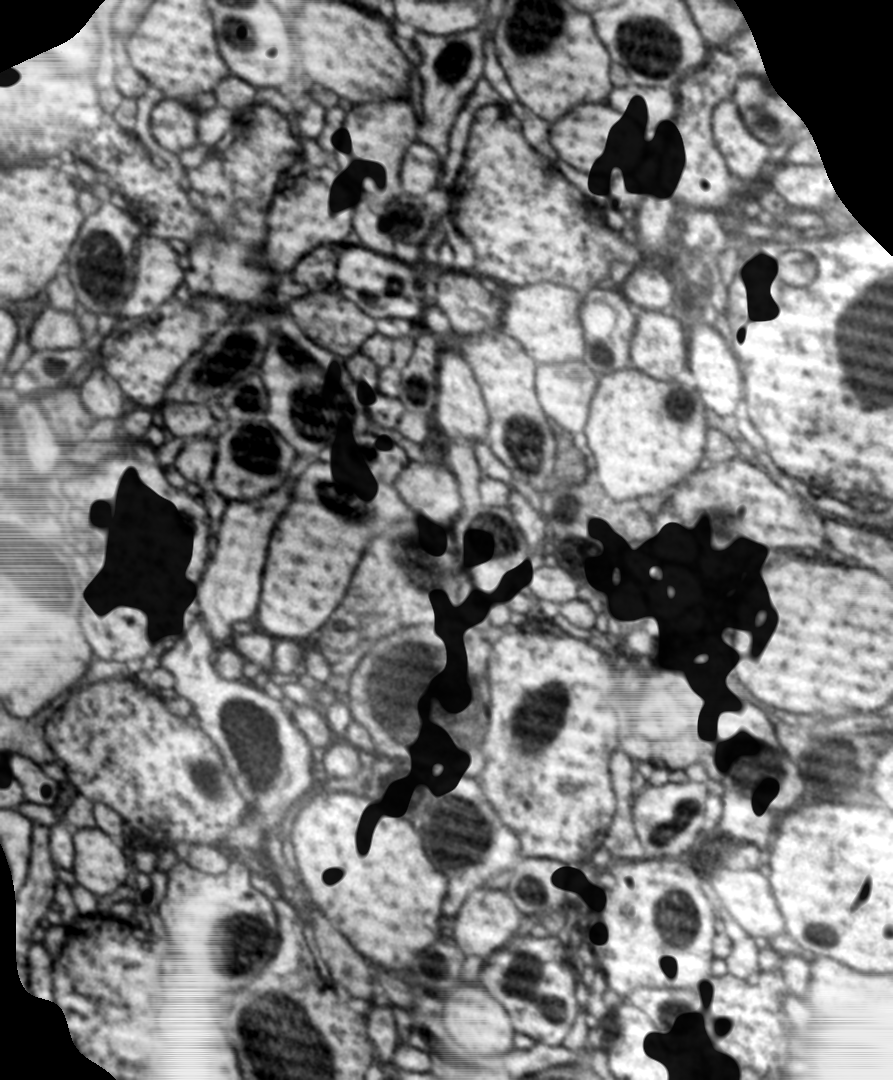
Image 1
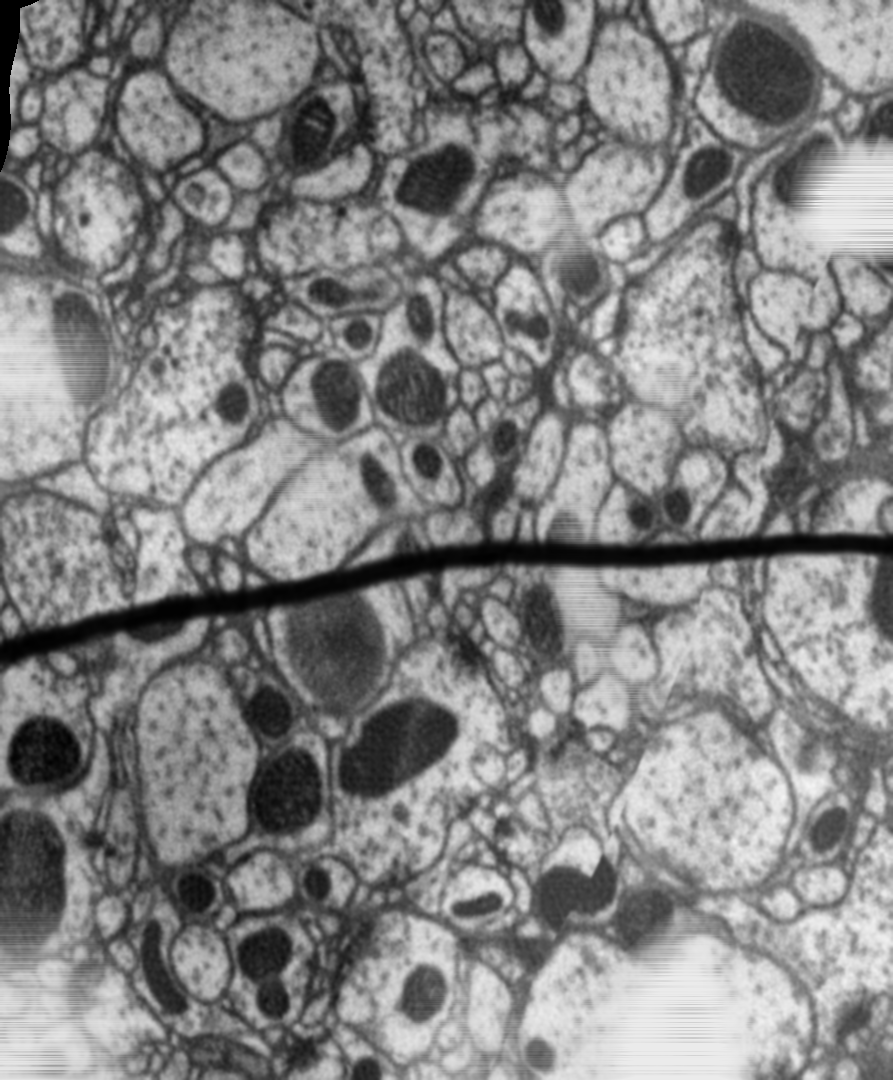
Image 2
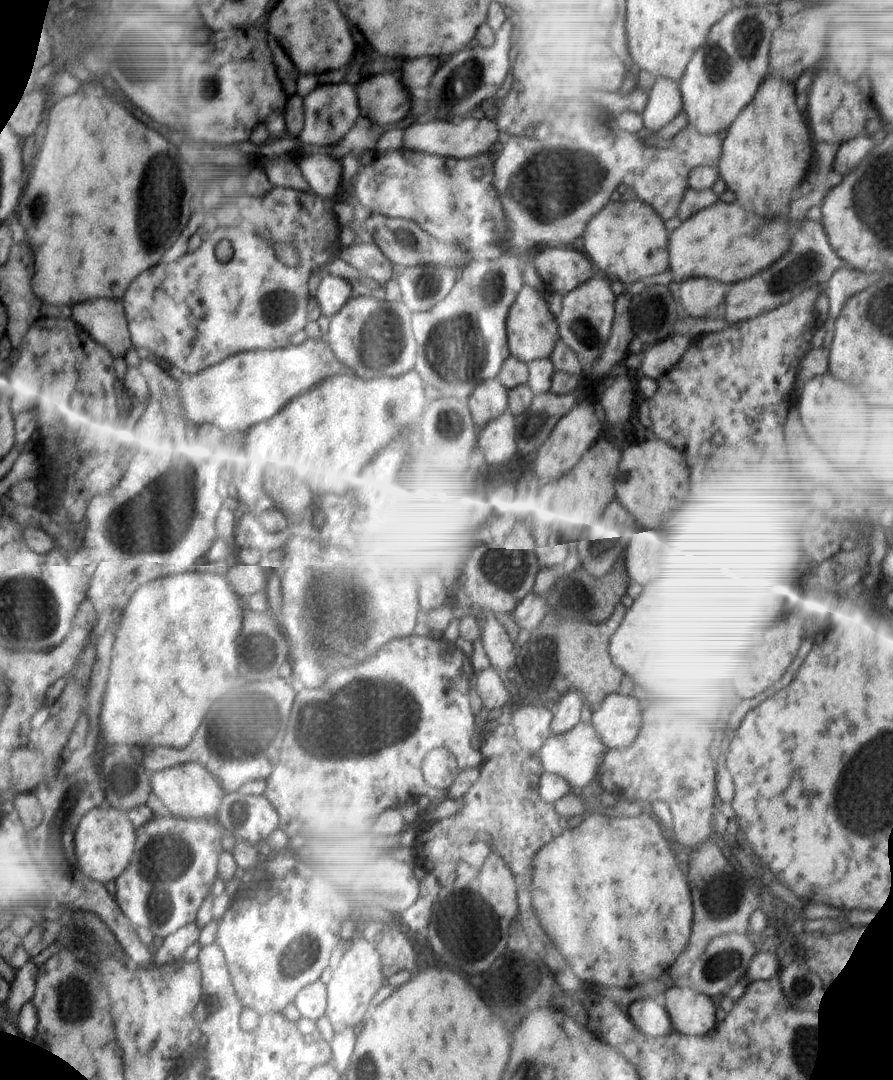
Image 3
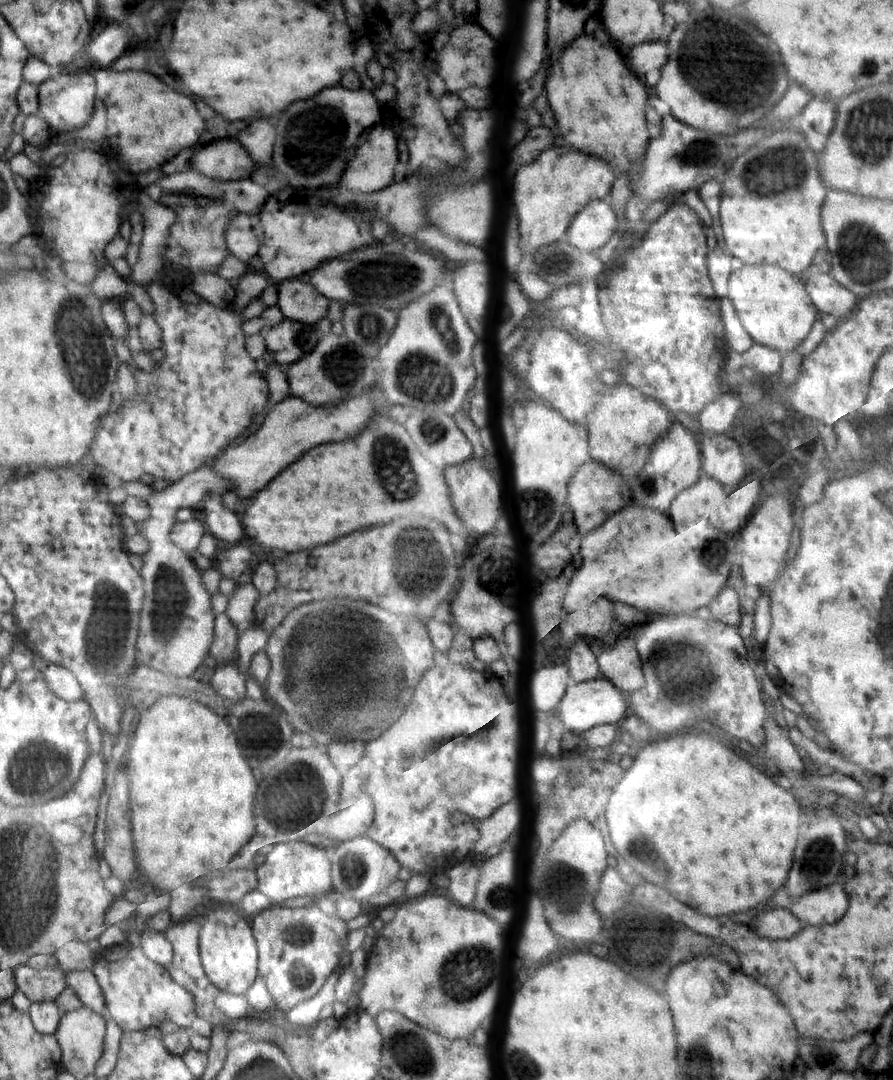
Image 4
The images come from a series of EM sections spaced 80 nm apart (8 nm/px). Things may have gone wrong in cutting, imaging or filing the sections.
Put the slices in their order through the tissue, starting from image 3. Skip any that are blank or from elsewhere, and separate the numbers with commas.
3, 2, 1, 4

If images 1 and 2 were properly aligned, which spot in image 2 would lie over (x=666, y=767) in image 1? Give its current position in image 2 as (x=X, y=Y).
(x=497, y=854)

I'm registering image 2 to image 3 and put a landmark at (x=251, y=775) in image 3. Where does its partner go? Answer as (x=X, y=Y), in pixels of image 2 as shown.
(x=316, y=840)

